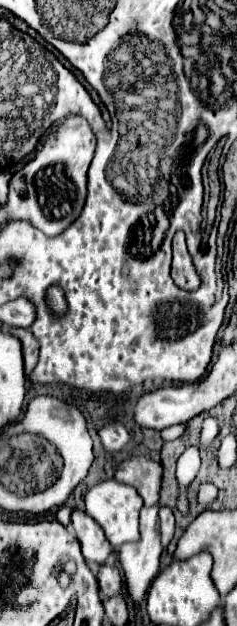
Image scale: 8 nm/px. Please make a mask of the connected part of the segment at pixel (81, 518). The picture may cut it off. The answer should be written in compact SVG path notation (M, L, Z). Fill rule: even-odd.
M73 508L71 522L73 522L73 528L77 532L77 540L83 548L85 560L103 564L115 552L113 546L107 542L103 530L99 528L99 524L95 520L91 520L91 516L87 516L87 512Z

